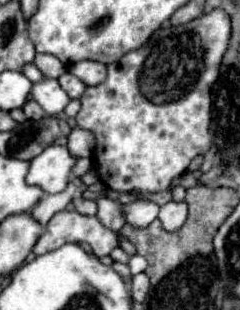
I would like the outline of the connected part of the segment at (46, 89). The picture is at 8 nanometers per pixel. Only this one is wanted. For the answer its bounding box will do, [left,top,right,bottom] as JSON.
[31,79,69,115]

